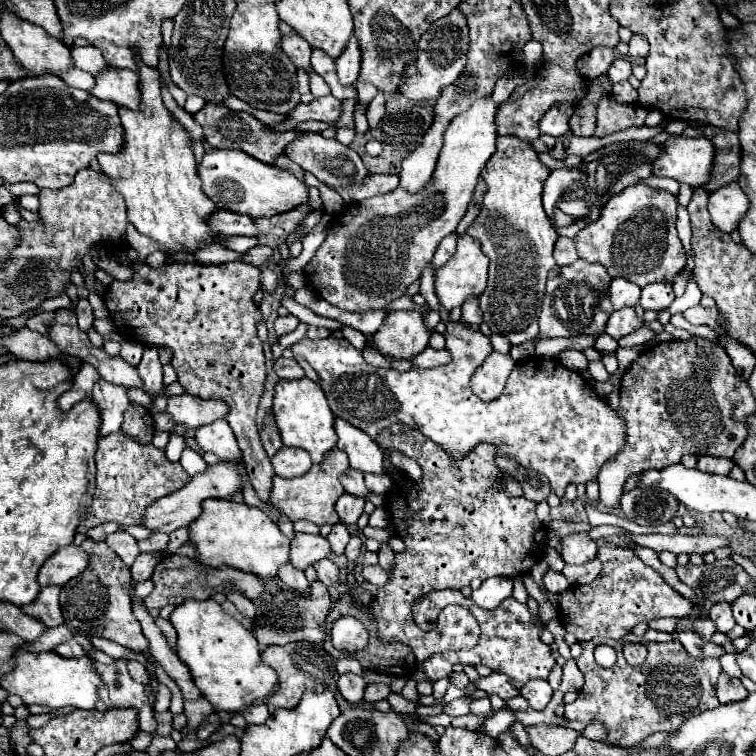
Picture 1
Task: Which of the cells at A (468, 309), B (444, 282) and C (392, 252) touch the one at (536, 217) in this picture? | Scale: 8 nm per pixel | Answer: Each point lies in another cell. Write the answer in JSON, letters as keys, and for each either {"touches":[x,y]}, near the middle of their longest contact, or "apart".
{"A":{"touches":[480,308]},"B":{"touches":[485,256]},"C":{"touches":[490,156]}}

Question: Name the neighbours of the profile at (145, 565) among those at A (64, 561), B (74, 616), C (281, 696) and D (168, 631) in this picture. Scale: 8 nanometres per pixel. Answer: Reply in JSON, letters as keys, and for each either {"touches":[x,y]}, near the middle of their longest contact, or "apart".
{"A":"apart","B":{"touches":[130,575]},"C":"apart","D":"apart"}

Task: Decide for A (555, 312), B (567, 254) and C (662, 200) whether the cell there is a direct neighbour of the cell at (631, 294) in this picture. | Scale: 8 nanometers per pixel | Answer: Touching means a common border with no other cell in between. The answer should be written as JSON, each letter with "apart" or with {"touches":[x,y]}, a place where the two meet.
{"A":{"touches":[608,295]},"B":"apart","C":{"touches":[627,280]}}

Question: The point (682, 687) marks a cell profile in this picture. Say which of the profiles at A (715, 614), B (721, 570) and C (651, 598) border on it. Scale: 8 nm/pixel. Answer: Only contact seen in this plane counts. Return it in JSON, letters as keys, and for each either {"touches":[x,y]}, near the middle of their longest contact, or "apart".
{"A":"apart","B":"apart","C":{"touches":[604,637]}}

